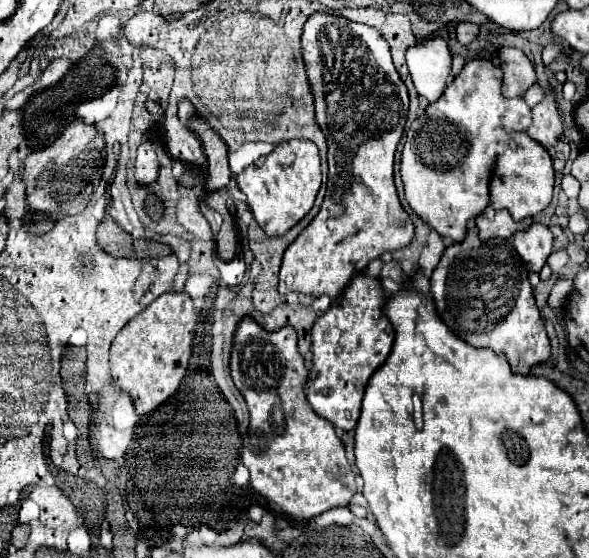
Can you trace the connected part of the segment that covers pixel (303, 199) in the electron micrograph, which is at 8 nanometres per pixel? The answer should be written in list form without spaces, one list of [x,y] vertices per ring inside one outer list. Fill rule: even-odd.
[[[306,139],[280,143],[270,155],[260,157],[256,163],[248,165],[242,173],[236,175],[236,183],[246,195],[246,203],[252,209],[254,219],[270,237],[284,235],[312,209],[316,193],[320,189],[320,179],[322,175],[318,147]]]

